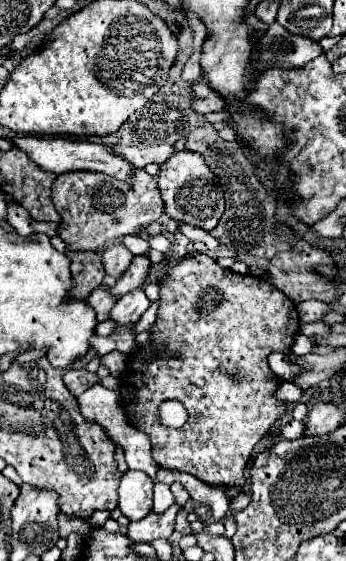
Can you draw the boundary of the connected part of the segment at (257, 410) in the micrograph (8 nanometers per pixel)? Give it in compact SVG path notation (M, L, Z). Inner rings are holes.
M197 255L171 267L165 279L159 283L159 295L161 305L157 311L157 321L153 325L155 341L149 349L131 353L121 375L121 383L129 389L135 389L133 399L127 405L129 421L133 427L149 435L153 445L153 459L157 461L157 465L189 473L207 485L243 489L243 473L251 459L253 447L271 431L271 427L279 419L283 419L287 411L287 403L275 397L281 379L271 371L267 357L273 351L291 351L301 325L297 307L265 279L223 269L207 255ZM205 291L217 291L223 295L213 311L203 311L203 307L199 305L201 293ZM171 351L179 353L179 357L171 359L163 355ZM165 399L173 399L185 405L189 417L181 429L165 427L159 421L159 407Z

